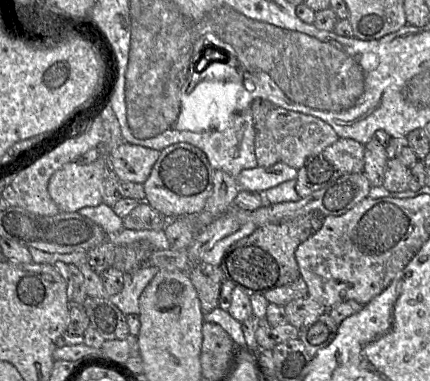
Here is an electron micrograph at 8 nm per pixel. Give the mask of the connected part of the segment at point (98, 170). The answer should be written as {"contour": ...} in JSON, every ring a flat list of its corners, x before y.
{"contour":[[107,156,90,164,69,162,49,179,48,193,60,213,77,212,102,203,102,185,107,178]]}

